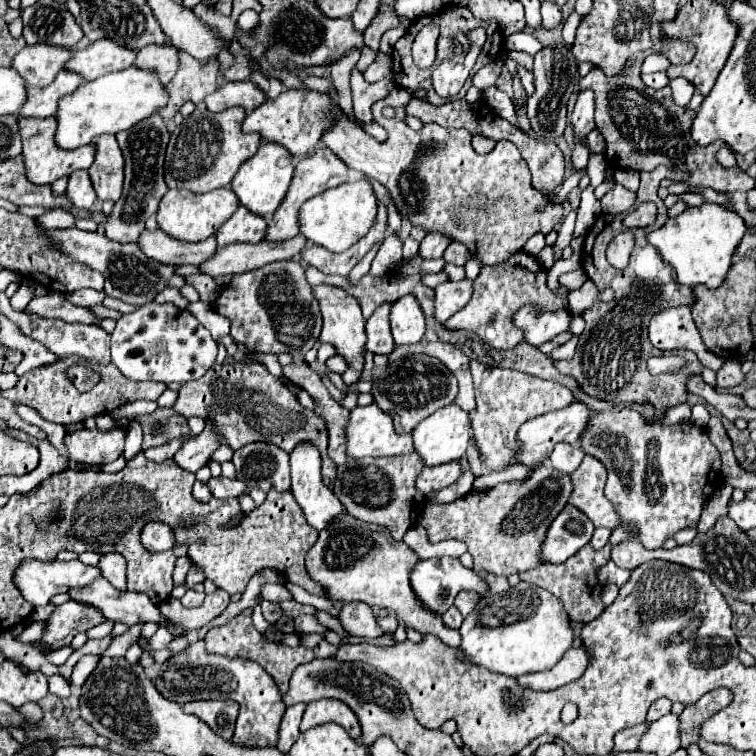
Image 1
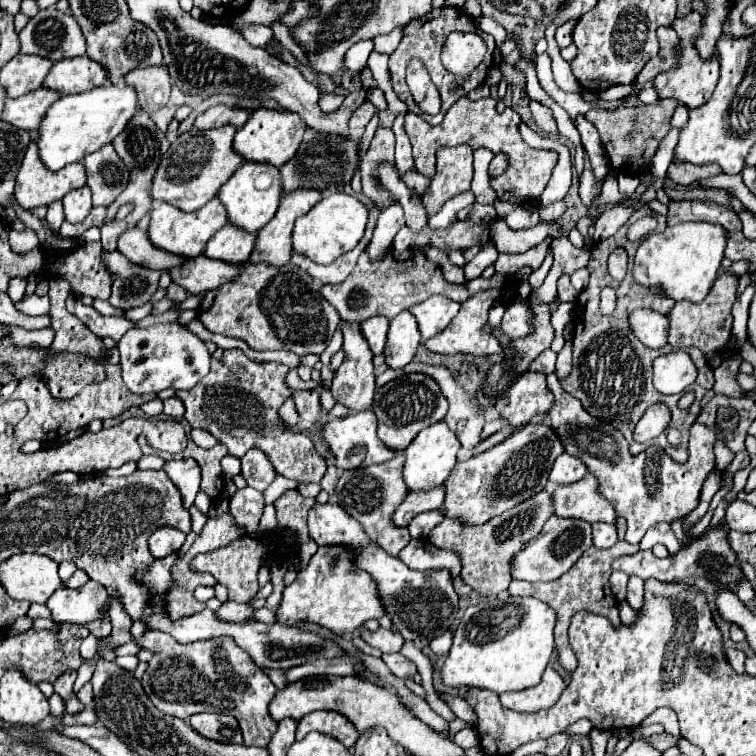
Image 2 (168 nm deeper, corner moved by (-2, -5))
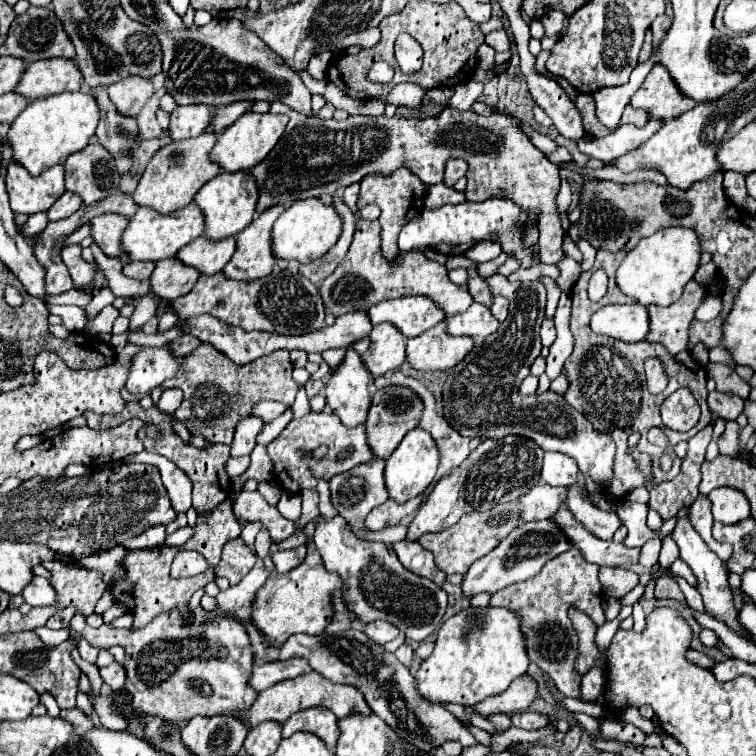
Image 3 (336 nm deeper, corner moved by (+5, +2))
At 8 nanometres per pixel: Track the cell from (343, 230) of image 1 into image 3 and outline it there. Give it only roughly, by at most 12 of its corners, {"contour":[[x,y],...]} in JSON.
{"contour":[[321,199],[295,201],[271,229],[273,255],[309,263],[341,235]]}

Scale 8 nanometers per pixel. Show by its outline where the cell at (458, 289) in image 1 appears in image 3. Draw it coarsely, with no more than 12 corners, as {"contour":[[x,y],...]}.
{"contour":[[397,297],[367,309],[371,325],[405,337],[435,327],[445,313],[425,297]]}

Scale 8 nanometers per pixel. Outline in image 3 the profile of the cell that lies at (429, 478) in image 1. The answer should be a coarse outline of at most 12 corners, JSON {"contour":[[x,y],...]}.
{"contour":[[423,495],[399,505],[389,499],[367,515],[371,531],[411,517]]}

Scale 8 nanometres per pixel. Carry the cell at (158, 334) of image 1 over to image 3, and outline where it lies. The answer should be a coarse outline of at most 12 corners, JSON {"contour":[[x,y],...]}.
{"contour":[[141,347],[127,391],[149,393],[181,365],[163,347]]}

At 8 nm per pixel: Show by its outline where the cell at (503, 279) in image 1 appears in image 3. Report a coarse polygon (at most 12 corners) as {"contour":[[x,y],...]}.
{"contour":[[445,321],[407,339],[417,371],[455,367],[471,337],[447,335]]}

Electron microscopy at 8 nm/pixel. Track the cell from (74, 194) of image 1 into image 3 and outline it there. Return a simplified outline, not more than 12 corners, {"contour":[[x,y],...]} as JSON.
{"contour":[[65,193],[47,211],[49,221],[67,219],[81,207],[79,195]]}

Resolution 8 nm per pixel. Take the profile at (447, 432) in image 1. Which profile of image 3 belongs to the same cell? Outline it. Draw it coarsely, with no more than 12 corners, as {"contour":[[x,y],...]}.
{"contour":[[421,429],[385,465],[389,499],[405,503],[431,485],[437,451]]}

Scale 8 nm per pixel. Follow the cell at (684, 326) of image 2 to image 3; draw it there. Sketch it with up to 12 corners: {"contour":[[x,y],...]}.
{"contour":[[691,281],[677,303],[649,305],[649,343],[685,351],[689,323],[705,297]]}

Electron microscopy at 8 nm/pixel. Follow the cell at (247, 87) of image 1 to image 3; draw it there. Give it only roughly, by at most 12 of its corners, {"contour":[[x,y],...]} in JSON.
{"contour":[[177,107],[171,111],[173,141],[201,135],[209,127],[211,107]]}

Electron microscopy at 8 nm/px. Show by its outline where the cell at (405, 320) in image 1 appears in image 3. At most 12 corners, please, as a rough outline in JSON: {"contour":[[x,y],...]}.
{"contour":[[391,323],[373,327],[361,355],[377,379],[405,361],[405,337]]}

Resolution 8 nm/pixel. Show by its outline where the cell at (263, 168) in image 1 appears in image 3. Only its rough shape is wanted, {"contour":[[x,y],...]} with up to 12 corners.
{"contour":[[219,173],[195,195],[203,237],[233,237],[253,221],[255,179]]}

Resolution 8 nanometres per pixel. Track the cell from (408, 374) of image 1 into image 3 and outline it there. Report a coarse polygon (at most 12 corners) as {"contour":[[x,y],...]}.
{"contour":[[383,387],[365,423],[377,459],[389,459],[417,427],[421,399],[407,387]]}

